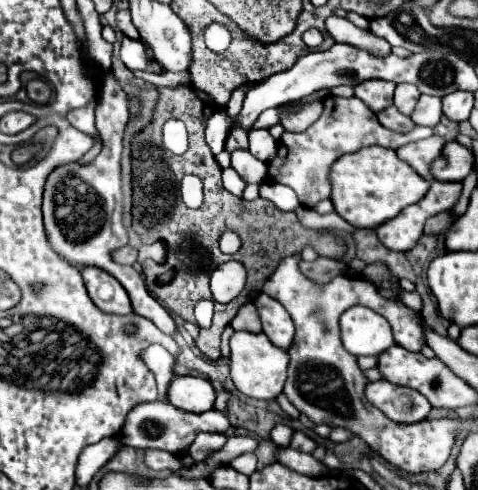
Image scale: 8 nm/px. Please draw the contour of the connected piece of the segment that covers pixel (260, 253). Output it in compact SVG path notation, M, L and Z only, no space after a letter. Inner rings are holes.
M183 84L177 88L163 88L159 86L159 100L153 112L153 120L133 136L131 140L131 184L133 184L133 230L139 234L139 238L145 244L153 242L163 242L167 248L165 264L157 264L153 260L143 262L143 274L145 274L145 284L151 296L155 296L169 312L185 318L187 322L195 322L193 316L193 306L197 300L209 298L211 300L211 290L209 290L209 278L217 266L221 266L227 260L237 260L247 268L247 284L245 290L231 300L229 304L219 304L215 302L215 314L213 314L213 324L209 328L201 328L199 340L195 342L201 354L205 354L209 360L217 360L219 354L219 338L223 328L233 320L237 310L257 298L261 292L263 282L275 272L277 264L303 250L305 244L313 246L319 256L343 256L345 244L327 234L327 232L315 232L307 230L299 224L295 212L283 212L277 206L273 206L269 200L257 198L253 202L247 202L243 198L233 196L227 192L221 184L221 166L217 164L215 156L211 154L207 142L205 142L205 124L207 118L217 112L215 100L203 92L197 90L191 84ZM177 118L183 120L189 132L189 148L185 154L175 156L167 148L163 148L161 140L161 126L165 120ZM185 174L195 174L203 182L203 194L205 200L201 208L191 210L181 202L179 194L179 184ZM225 230L233 230L241 236L243 246L237 254L227 256L219 250L219 236ZM173 272L169 282L161 282L161 274Z

